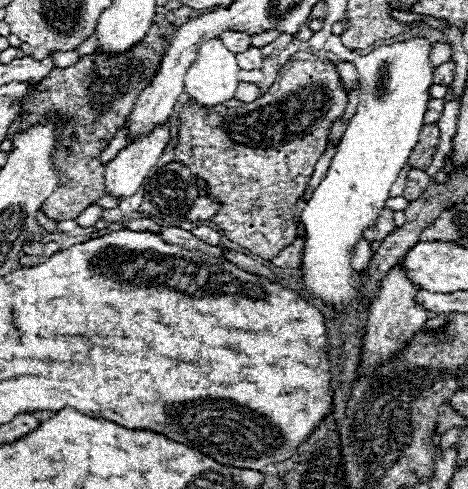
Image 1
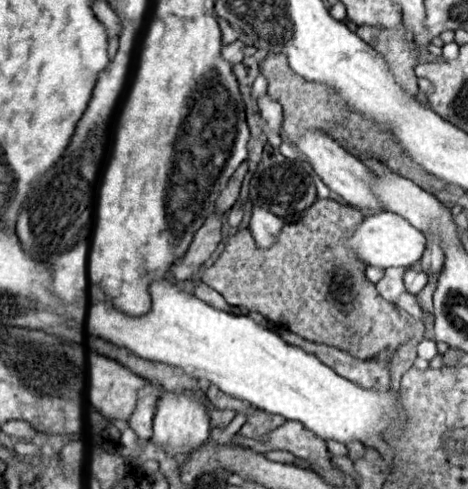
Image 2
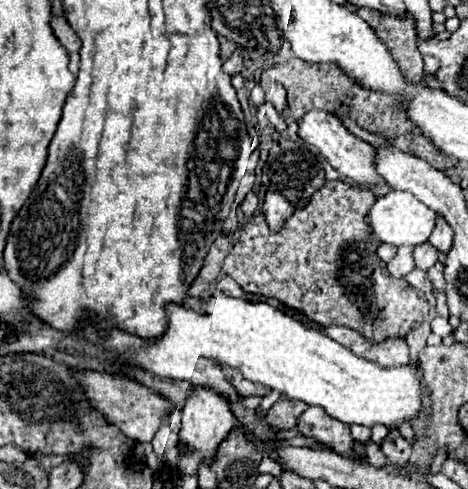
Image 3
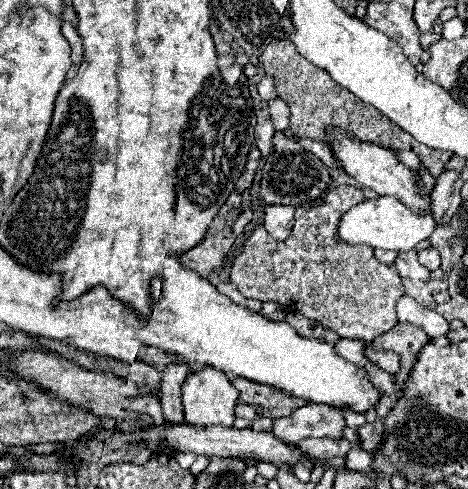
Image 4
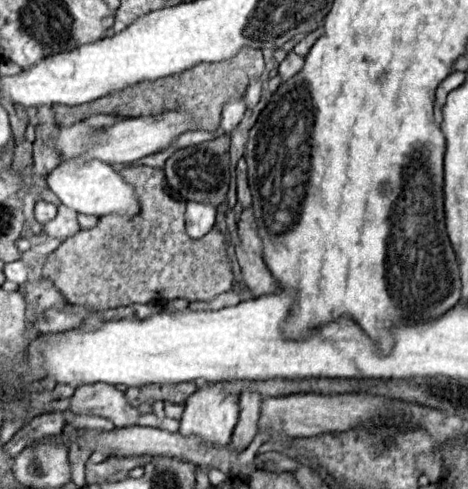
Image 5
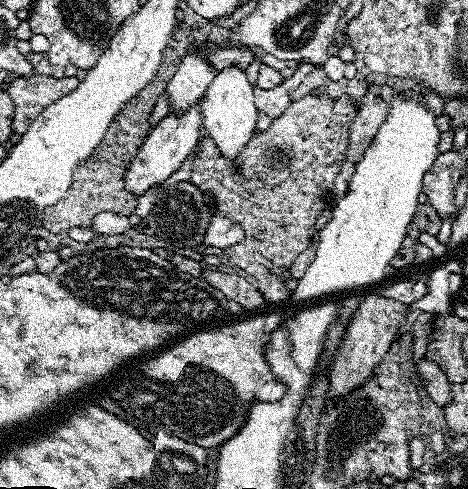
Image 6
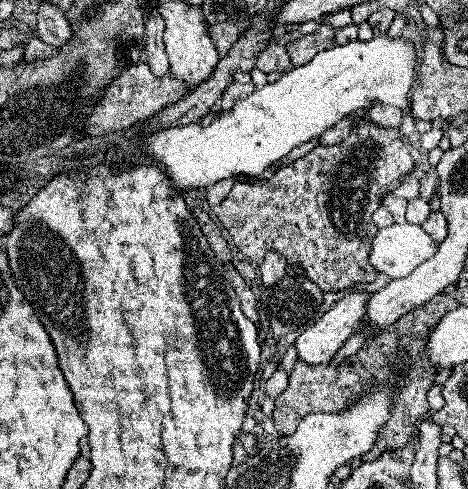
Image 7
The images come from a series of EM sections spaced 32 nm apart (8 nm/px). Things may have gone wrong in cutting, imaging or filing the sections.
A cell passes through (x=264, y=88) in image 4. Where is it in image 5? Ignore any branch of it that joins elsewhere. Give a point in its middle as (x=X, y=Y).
(x=253, y=92)

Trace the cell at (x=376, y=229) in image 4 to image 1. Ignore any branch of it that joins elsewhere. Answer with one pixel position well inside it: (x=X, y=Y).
(x=212, y=78)

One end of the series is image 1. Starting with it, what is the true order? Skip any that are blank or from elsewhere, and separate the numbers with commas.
1, 7, 3, 2, 6, 5, 4

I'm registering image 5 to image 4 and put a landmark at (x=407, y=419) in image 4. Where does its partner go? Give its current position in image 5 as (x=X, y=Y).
(x=17, y=370)

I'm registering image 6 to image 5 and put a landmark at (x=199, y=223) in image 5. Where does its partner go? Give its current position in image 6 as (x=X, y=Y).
(x=229, y=234)

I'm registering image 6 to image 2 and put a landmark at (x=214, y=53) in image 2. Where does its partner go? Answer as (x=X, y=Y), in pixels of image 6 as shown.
(x=46, y=278)

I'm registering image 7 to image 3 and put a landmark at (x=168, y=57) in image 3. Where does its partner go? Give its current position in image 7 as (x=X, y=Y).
(x=180, y=448)

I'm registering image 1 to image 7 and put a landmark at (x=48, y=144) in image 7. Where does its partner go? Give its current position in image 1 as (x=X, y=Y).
(x=353, y=419)

